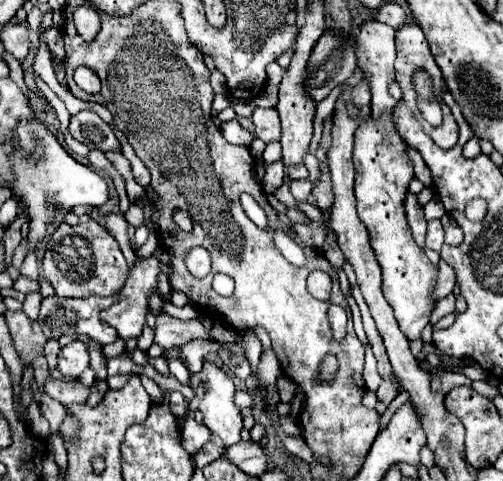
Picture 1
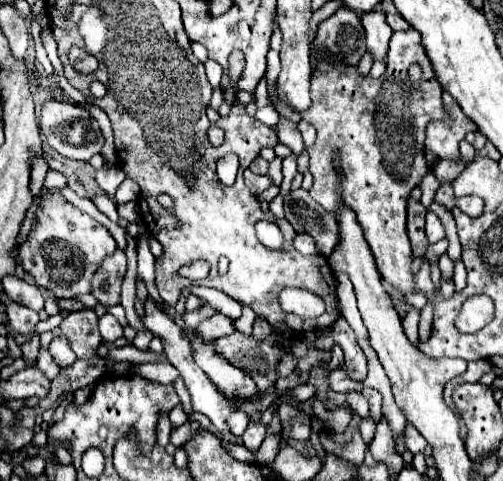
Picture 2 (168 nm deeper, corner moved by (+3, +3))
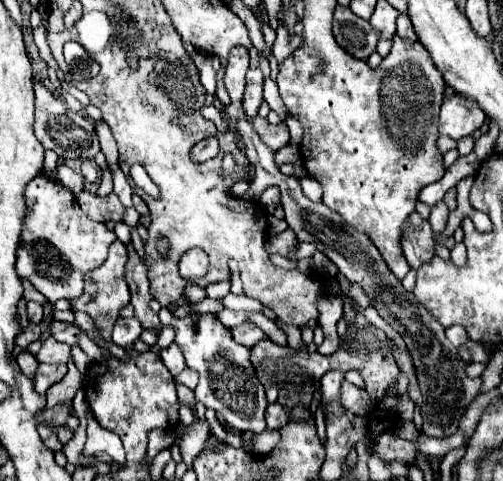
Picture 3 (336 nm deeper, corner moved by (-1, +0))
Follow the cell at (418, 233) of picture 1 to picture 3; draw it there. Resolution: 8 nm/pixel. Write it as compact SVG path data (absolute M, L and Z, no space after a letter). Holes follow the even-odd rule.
M419 213L409 215L401 231L401 249L411 269L419 269L435 255L435 237L431 225Z

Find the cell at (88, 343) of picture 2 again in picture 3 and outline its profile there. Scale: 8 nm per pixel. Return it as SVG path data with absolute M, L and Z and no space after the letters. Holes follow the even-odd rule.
M51 321L51 323L49 323L49 331L51 331L51 335L53 335L57 341L67 343L67 345L77 345L79 329L77 329L75 325L61 323L61 321Z

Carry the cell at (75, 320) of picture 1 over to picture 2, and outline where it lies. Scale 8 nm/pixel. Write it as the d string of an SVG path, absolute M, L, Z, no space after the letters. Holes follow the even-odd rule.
M105 314L105 316L101 318L101 336L103 336L103 340L107 340L107 342L115 342L117 338L123 336L123 328L121 328L121 324L117 322L115 316Z

